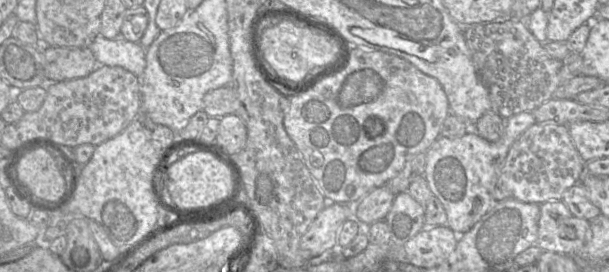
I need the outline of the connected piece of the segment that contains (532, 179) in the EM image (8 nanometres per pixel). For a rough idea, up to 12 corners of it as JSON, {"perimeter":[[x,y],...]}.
{"perimeter":[[536,122],[511,145],[493,197],[561,200],[586,162],[568,126]]}

